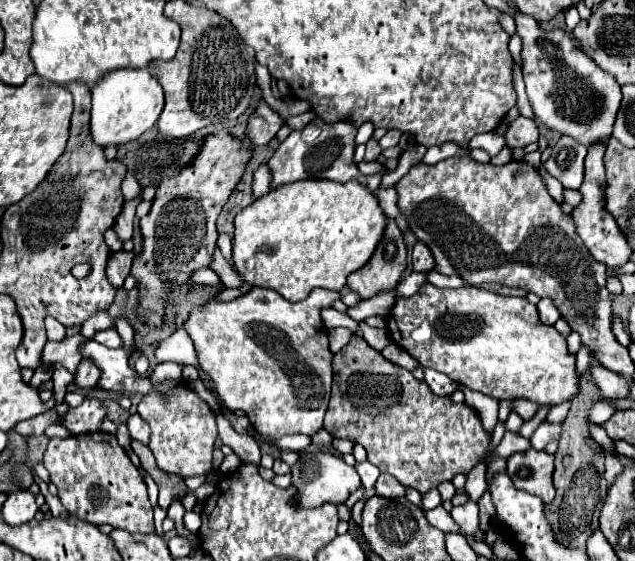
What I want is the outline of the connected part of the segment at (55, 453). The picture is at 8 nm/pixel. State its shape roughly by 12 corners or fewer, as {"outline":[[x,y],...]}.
{"outline":[[111,433],[53,437],[67,511],[153,533],[147,487]]}

